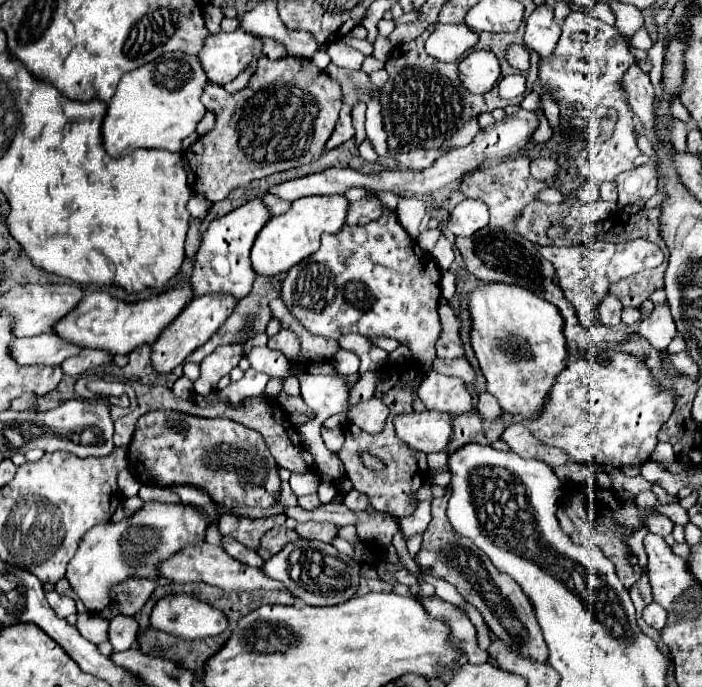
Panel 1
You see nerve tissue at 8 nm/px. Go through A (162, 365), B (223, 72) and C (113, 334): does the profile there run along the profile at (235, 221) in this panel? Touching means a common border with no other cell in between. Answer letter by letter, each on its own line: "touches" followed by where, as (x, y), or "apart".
A: touches (219, 292)
B: apart
C: touches (192, 287)

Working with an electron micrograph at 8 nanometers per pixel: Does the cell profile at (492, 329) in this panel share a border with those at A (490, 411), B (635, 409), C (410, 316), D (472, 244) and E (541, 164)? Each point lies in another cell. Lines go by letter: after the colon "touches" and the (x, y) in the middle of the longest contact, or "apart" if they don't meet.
A: touches (495, 399)
B: touches (547, 394)
C: apart
D: touches (539, 297)
E: apart

